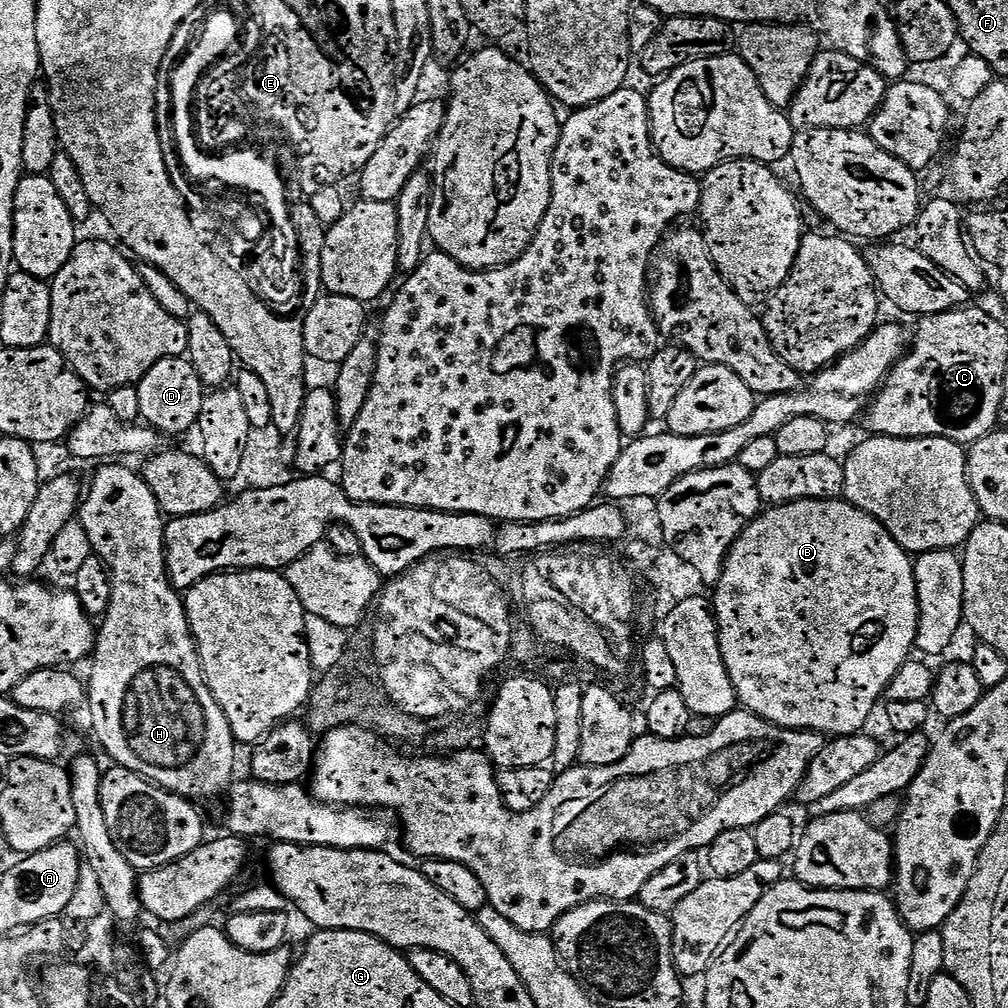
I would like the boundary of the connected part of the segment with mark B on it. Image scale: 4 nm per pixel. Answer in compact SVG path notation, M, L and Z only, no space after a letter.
M799 500L793 504L777 504L761 511L745 528L744 533L732 544L724 559L722 578L714 586L716 597L710 603L716 613L718 638L722 650L722 662L730 674L730 682L736 691L737 701L747 711L776 724L782 730L819 732L828 738L854 736L865 731L864 723L872 716L876 703L887 693L894 674L913 655L918 630L918 598L914 582L913 557L870 514L849 504L847 500Z

